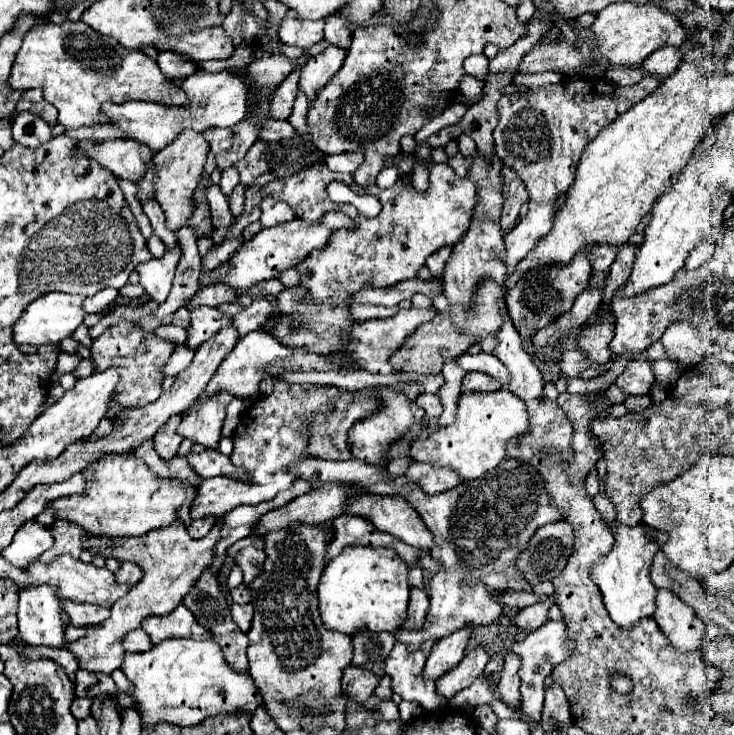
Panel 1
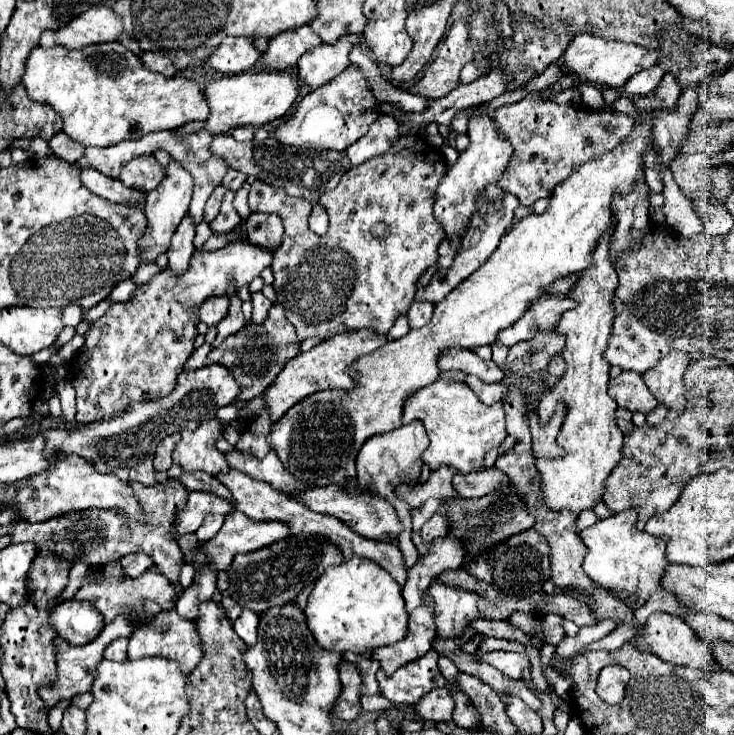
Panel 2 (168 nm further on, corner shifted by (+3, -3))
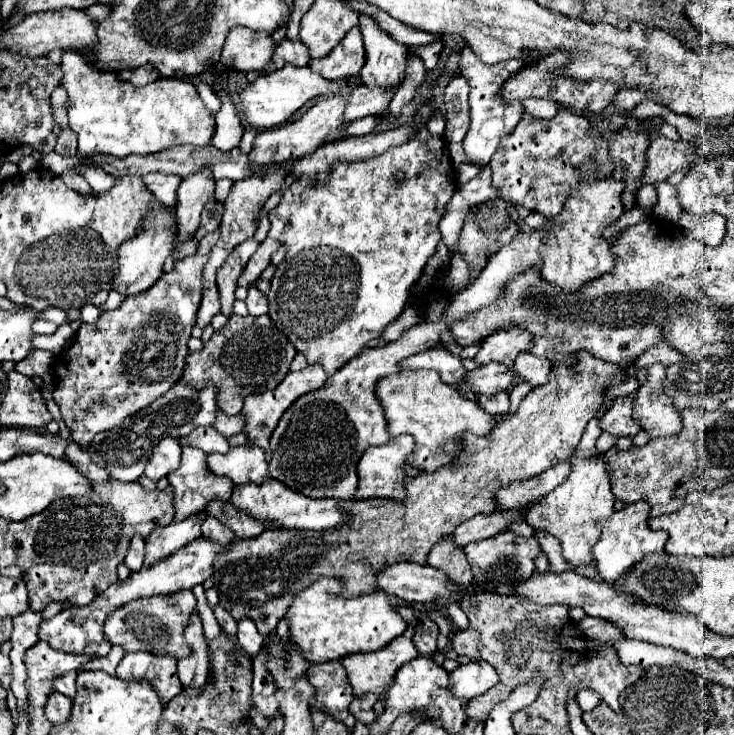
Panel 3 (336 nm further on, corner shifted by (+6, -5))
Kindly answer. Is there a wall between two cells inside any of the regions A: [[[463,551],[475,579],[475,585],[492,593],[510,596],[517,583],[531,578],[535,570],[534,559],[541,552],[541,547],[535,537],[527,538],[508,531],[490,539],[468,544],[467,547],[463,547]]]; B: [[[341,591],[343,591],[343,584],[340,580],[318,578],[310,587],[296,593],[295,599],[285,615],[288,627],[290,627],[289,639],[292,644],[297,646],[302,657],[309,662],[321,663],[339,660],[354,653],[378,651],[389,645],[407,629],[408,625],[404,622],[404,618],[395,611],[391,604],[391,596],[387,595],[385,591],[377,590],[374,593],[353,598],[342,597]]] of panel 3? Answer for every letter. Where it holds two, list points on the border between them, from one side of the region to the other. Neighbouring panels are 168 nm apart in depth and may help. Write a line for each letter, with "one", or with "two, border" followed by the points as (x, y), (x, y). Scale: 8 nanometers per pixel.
A: one
B: one

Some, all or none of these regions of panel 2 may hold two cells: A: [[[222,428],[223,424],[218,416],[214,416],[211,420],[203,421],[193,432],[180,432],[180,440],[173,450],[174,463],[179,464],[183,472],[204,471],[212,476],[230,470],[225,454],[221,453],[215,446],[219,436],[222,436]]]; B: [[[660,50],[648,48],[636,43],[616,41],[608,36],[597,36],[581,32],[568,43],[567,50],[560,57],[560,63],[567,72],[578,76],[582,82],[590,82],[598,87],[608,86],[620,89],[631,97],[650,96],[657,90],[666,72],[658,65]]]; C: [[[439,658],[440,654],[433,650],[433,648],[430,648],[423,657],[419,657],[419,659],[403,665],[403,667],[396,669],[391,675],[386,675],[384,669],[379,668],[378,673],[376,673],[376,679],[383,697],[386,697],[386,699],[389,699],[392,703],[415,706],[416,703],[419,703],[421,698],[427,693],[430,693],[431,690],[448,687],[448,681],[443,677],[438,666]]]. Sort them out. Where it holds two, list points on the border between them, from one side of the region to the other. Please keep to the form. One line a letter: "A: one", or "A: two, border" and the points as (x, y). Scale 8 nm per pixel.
A: one
B: two, border (657, 64), (652, 64), (631, 76), (621, 89)
C: one

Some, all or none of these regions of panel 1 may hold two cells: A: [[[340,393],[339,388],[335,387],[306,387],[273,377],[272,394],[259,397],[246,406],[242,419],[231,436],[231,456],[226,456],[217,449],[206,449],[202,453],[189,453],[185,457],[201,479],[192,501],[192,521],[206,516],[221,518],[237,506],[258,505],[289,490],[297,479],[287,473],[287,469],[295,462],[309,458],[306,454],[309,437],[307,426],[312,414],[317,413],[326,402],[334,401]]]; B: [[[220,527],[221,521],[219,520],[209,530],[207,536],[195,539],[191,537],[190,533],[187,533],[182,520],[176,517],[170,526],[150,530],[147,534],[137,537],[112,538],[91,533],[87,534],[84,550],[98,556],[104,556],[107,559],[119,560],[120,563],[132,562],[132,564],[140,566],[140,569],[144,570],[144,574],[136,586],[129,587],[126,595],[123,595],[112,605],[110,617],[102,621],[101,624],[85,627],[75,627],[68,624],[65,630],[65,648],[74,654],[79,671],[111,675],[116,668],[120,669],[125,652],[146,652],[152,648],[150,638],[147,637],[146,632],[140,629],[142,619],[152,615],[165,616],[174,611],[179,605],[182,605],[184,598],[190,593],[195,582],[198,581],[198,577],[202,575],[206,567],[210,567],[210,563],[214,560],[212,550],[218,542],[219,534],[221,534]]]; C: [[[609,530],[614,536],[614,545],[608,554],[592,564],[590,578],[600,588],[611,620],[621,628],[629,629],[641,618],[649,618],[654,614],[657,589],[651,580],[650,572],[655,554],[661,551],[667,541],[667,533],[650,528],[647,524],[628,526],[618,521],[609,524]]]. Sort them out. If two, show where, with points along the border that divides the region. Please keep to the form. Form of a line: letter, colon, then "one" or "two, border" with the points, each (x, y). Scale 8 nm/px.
A: two, border (230, 456), (234, 464), (247, 472), (246, 479), (222, 475), (201, 479)
B: two, border (139, 629), (132, 629), (121, 640), (121, 647), (125, 651)
C: one

